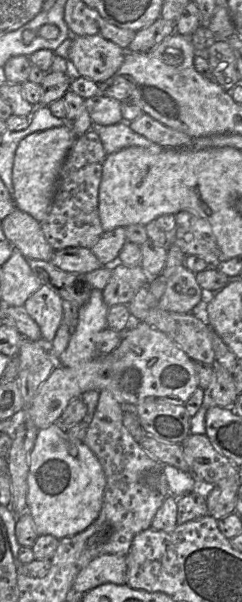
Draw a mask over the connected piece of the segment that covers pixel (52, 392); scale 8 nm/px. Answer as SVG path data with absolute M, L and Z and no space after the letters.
M134 320L129 327L136 327L140 332L139 347L142 349L141 354L138 355L130 351L123 358L114 359L111 352L120 344L122 340L121 333L123 332L107 327L93 336L93 343L97 352L96 358L75 367L57 366L51 372L28 406L28 418L34 422L39 430L47 428L53 423L58 423L69 403L89 390L101 391L106 389L121 404L138 405L148 397L170 398L184 403L189 400L199 387L194 361L167 334L151 327L147 323Z

